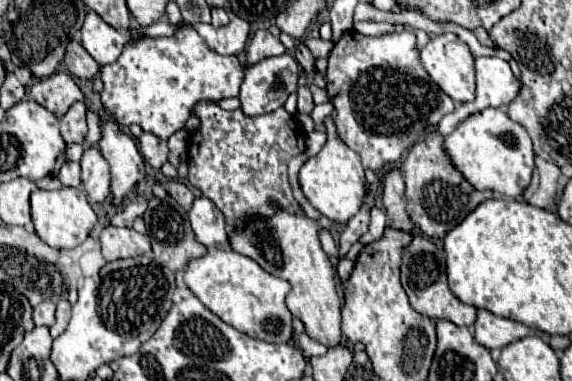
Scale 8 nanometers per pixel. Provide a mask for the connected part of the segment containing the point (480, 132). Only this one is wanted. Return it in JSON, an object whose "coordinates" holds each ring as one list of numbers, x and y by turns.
{"coordinates":[[487,108,469,116,445,138,445,148,453,164,473,184,475,190,491,190,507,198,517,198,531,182,535,166,531,138,527,130,519,126,519,122,513,122,503,108]]}

